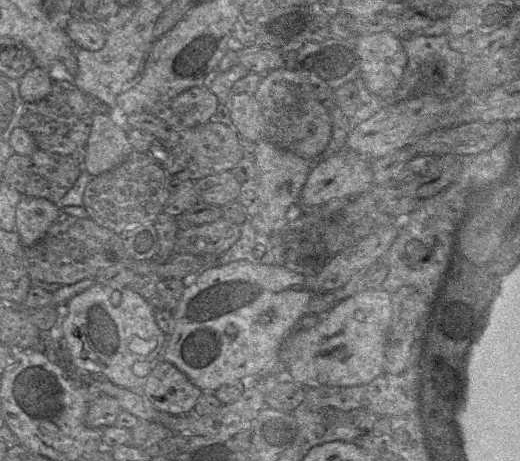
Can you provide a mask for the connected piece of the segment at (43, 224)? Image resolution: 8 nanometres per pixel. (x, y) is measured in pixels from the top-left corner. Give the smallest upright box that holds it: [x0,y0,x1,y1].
[16,196,63,248]

